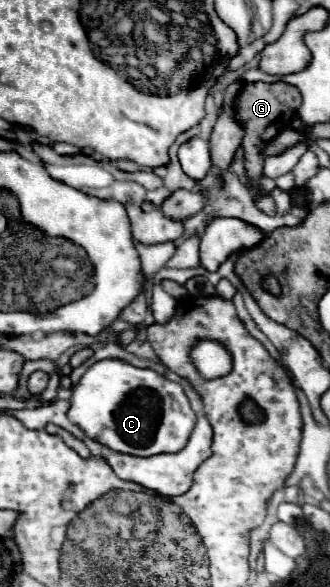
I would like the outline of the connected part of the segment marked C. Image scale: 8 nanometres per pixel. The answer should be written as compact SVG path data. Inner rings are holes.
M105 359L87 369L73 389L69 419L95 441L137 457L177 453L187 443L197 421L179 383L123 359Z

